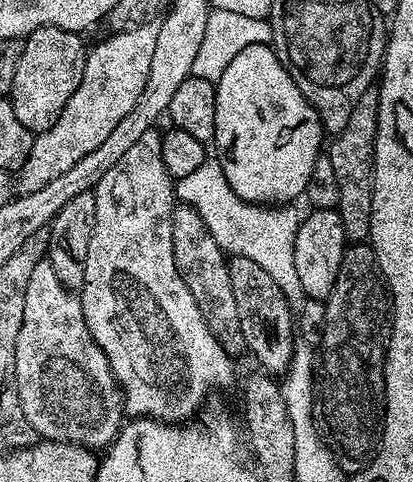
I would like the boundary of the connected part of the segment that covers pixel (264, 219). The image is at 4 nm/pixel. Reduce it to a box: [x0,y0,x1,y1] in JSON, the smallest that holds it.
[174,161,304,305]

